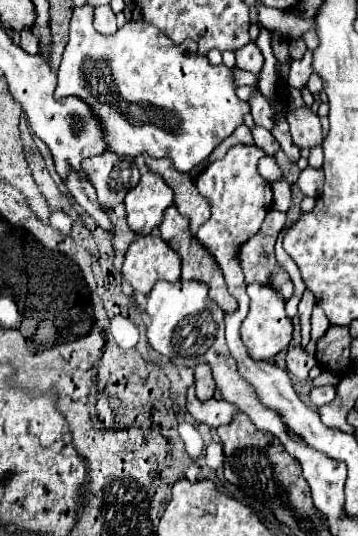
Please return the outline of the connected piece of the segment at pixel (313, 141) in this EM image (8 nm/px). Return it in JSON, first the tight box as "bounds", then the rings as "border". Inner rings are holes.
{"bounds":[286,108,322,148],"border":[[[296,108],[286,114],[292,140],[298,148],[312,148],[322,144],[322,128],[318,116],[310,108]]]}

